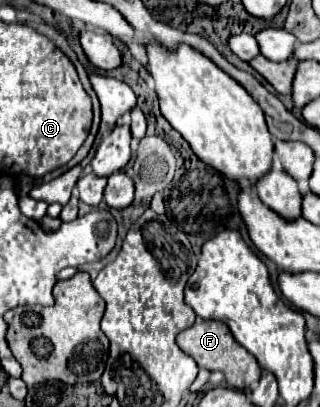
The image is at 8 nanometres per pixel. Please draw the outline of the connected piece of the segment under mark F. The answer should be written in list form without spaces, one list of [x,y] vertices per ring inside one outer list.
[[[196,321],[192,327],[188,327],[186,331],[182,331],[176,337],[176,343],[184,353],[194,357],[194,361],[200,367],[204,367],[208,371],[222,371],[228,387],[234,387],[234,389],[240,389],[240,391],[248,389],[262,375],[262,369],[256,363],[256,359],[242,345],[236,343],[230,329],[222,321]]]

